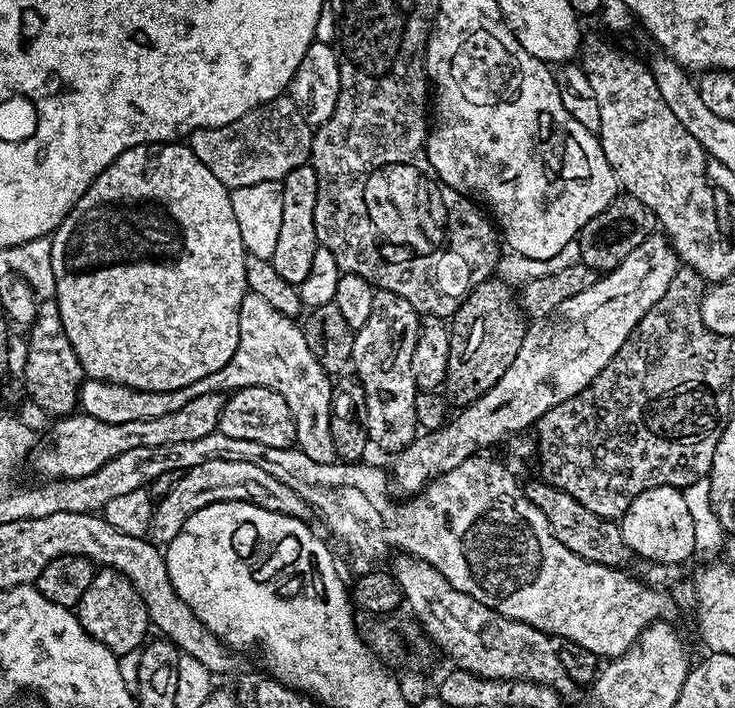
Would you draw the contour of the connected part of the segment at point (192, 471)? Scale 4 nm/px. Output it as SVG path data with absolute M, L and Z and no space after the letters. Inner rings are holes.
M211 460L180 472L178 486L174 486L165 496L159 497L152 509L150 536L157 545L166 546L182 530L186 518L198 510L218 502L246 502L262 506L262 510L274 510L274 514L293 516L307 521L310 516L308 504L286 482L278 482L274 474L266 474L262 466L254 462L230 462L229 460Z

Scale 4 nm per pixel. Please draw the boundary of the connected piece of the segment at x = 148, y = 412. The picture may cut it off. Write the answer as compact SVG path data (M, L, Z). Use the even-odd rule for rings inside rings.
M247 291L238 314L238 330L238 350L234 350L234 358L230 358L230 362L226 362L222 370L190 386L169 392L143 392L109 380L85 379L80 386L79 411L83 415L98 418L98 422L138 422L146 418L162 418L162 414L180 412L182 406L192 403L199 396L228 394L244 387L268 387L280 395L294 418L295 447L314 462L333 463L337 459L334 442L330 438L334 384L328 381L331 380L329 373L324 371L318 358L310 354L303 327L293 317L278 314L278 310L258 298L258 294Z

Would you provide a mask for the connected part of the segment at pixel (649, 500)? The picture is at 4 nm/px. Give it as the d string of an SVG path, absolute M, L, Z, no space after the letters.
M658 486L638 494L618 523L626 546L644 562L682 563L691 561L696 552L694 544L694 525L686 506L686 498L679 488Z

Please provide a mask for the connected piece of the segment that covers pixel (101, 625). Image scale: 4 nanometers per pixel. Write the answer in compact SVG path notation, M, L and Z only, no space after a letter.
M101 567L97 571L90 586L86 586L86 594L82 594L80 603L74 611L86 634L102 642L102 646L110 649L117 658L124 658L127 652L135 653L145 643L149 635L147 632L150 632L148 611L142 594L134 590L130 578L126 578L113 568Z

